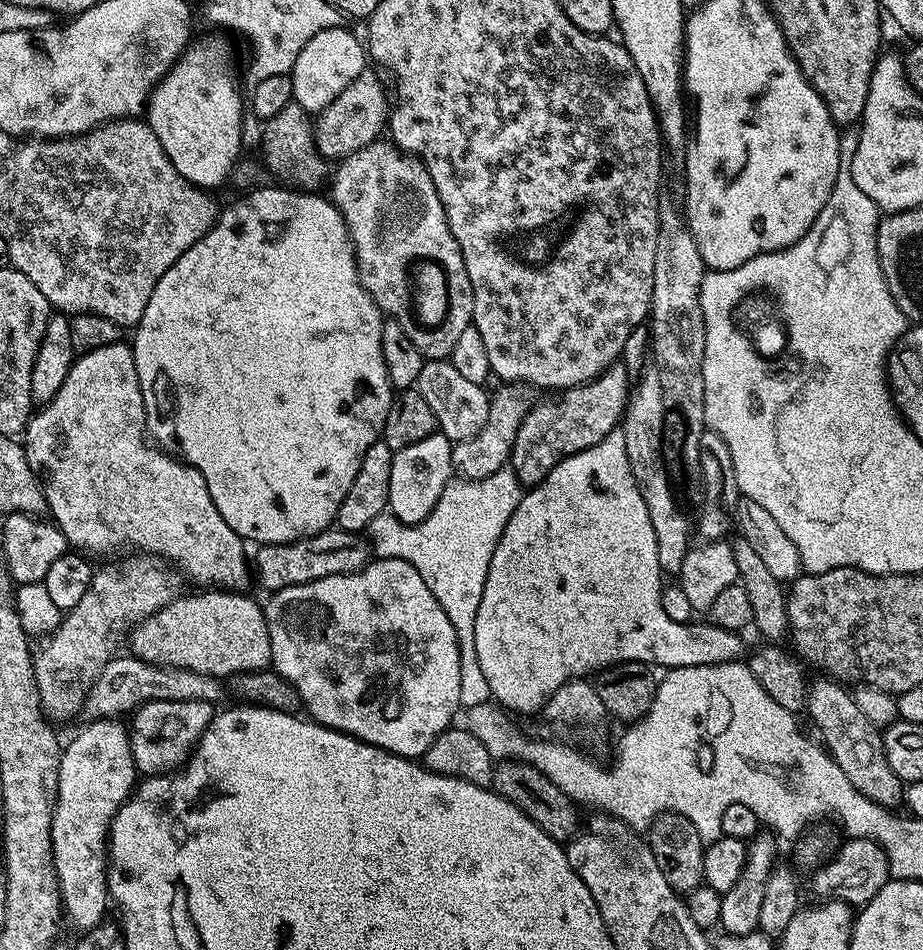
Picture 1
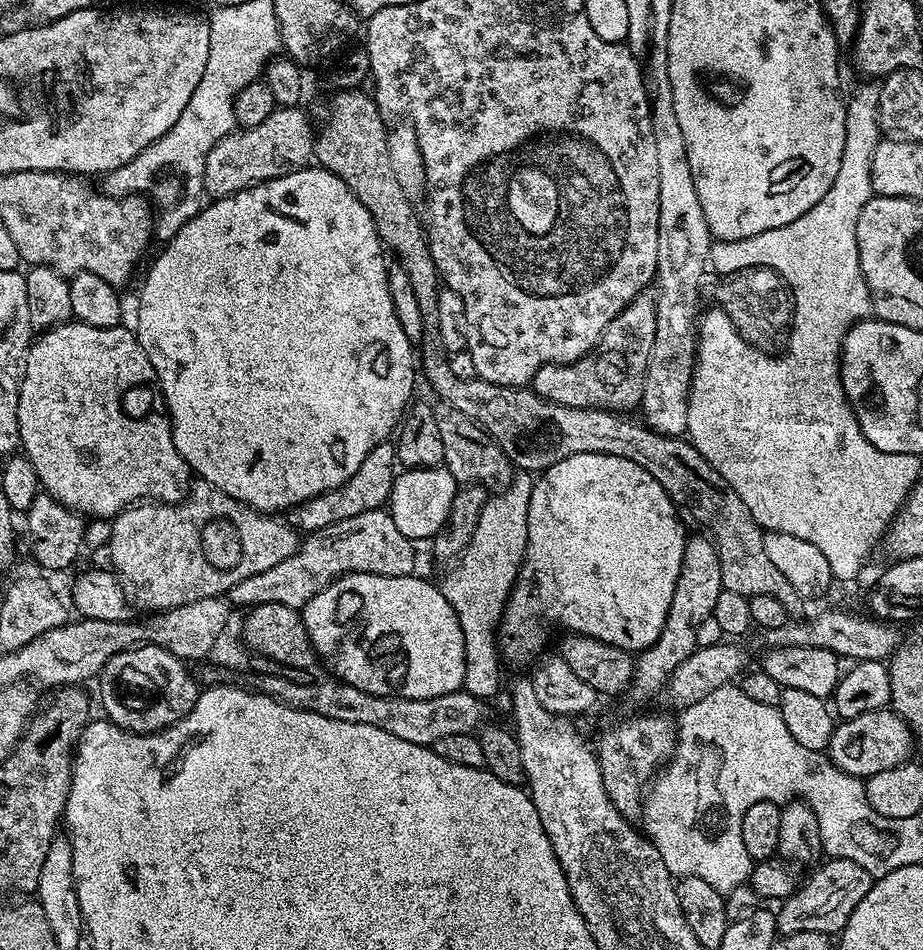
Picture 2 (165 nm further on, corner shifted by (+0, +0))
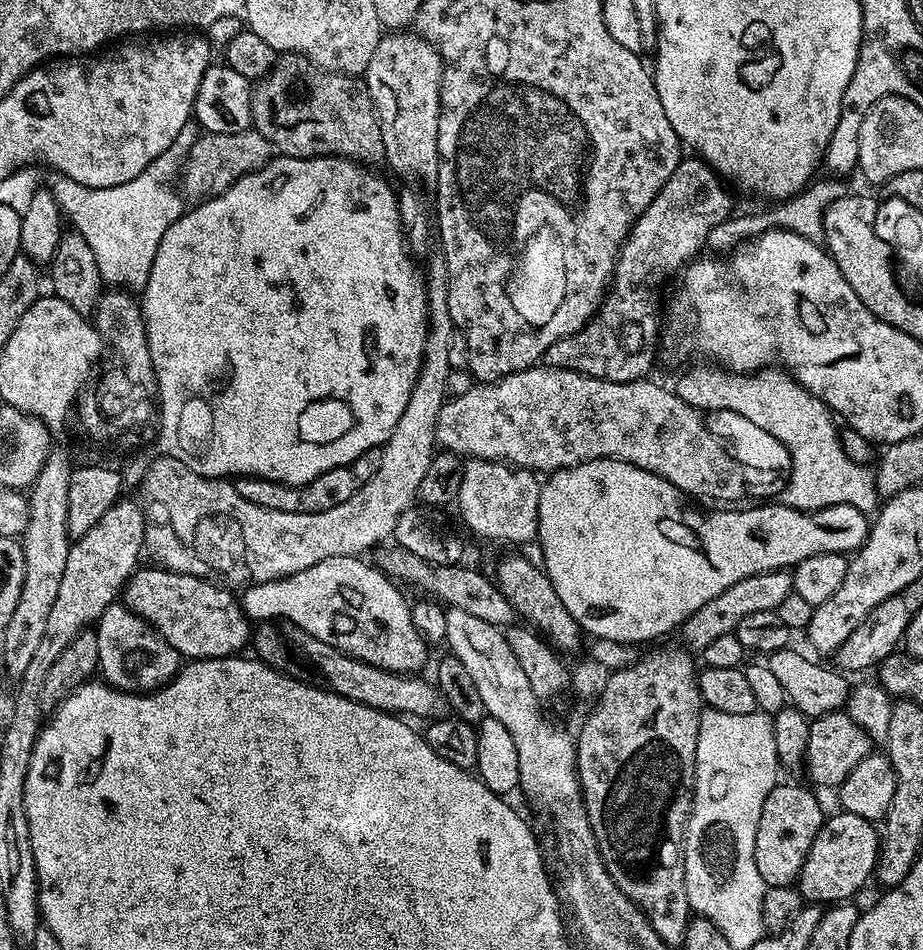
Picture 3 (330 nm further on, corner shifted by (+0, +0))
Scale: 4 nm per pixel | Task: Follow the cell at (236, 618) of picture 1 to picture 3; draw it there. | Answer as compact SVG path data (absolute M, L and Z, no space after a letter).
M292 626L287 629L286 635L300 652L320 670L323 683L342 698L350 698L350 702L358 702L362 706L377 708L379 712L399 714L404 718L412 716L428 716L427 718L440 718L449 711L447 700L431 679L423 680L420 674L405 674L382 670L370 662L362 662L334 646L330 642L322 642L314 638L309 632Z

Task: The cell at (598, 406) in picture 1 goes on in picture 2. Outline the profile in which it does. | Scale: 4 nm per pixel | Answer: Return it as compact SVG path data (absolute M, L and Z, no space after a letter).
M651 291L640 292L606 326L602 338L582 358L578 358L569 364L547 364L542 366L535 374L531 382L531 389L537 392L544 400L554 404L561 404L570 408L597 408L607 410L613 414L627 413L627 408L636 408L642 398L642 390L646 382L646 362L650 358L650 346L654 346L654 322L656 321L656 297Z

